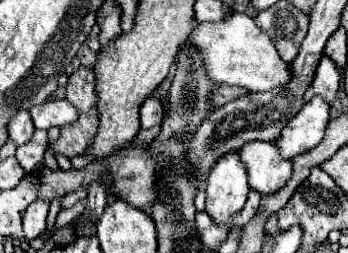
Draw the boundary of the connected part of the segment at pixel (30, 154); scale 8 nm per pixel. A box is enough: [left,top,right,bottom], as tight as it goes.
[16,129,48,173]

